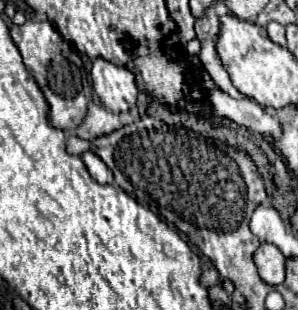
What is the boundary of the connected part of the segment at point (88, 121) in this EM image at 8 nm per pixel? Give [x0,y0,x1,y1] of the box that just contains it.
[76,103,120,141]

